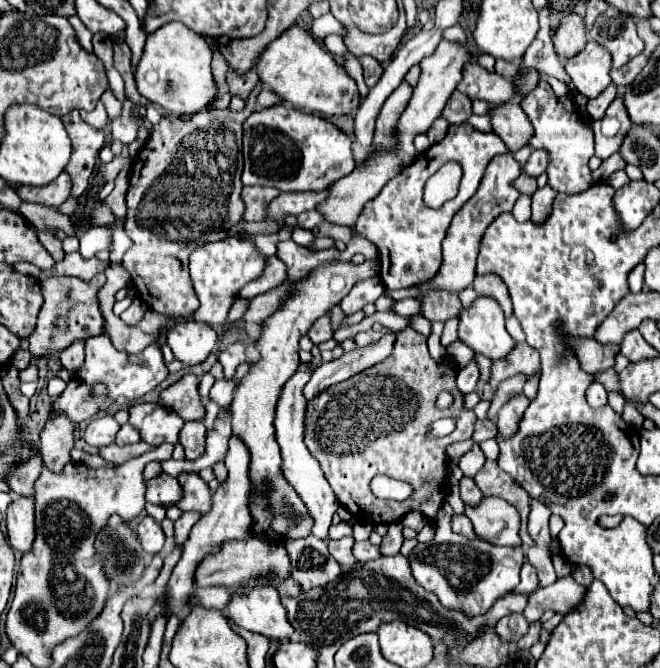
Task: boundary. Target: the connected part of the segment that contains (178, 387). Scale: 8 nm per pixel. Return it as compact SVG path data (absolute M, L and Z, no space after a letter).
M194 374L182 376L176 384L162 390L160 404L174 410L184 420L202 420L204 406L198 398L198 378Z

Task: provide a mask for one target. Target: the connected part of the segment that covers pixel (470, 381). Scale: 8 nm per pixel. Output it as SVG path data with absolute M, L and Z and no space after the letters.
M472 360L468 366L464 366L464 368L458 372L456 384L458 384L460 392L470 394L470 392L474 392L474 390L476 390L478 380L480 380L480 370L478 370L478 364Z

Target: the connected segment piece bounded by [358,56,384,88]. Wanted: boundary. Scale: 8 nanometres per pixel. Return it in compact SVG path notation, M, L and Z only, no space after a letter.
M362 56L362 58L358 58L360 60L360 64L362 64L362 70L364 70L364 80L366 80L366 84L368 84L368 88L374 88L376 86L376 82L378 82L378 78L382 76L382 64L378 62L378 60L374 60L374 58L370 58L370 56Z

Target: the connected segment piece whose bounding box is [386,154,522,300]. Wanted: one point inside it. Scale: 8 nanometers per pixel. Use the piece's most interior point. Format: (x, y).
(497, 193)

